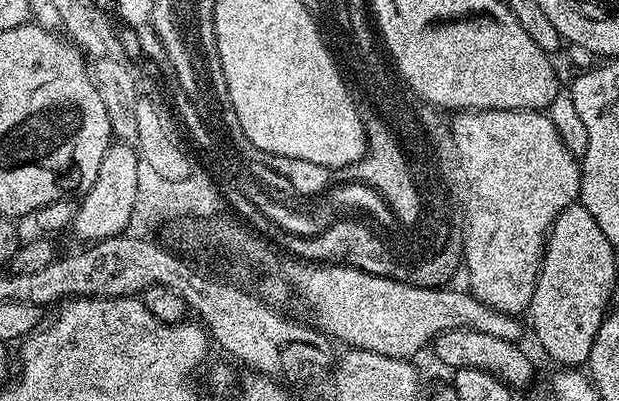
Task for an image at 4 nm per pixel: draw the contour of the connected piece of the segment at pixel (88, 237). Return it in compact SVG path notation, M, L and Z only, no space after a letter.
M113 142L102 157L102 165L98 165L98 177L94 177L94 185L83 192L79 200L80 208L74 217L70 231L85 244L97 243L115 235L123 235L127 222L133 212L137 196L138 177L142 173L142 160L137 148L131 142Z

